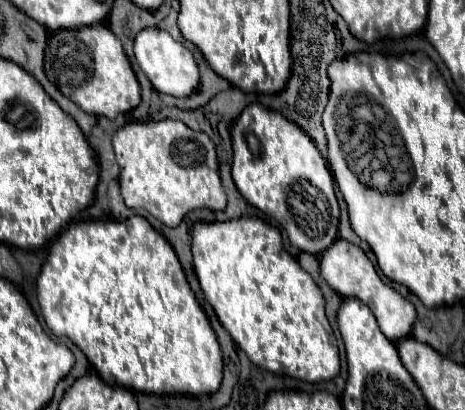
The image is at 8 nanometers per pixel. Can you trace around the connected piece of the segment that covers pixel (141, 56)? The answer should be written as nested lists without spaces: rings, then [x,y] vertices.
[[[147,28],[137,34],[135,58],[157,92],[181,98],[181,96],[193,94],[199,86],[199,68],[195,64],[193,54],[181,42],[173,40],[169,32],[161,30],[161,28]]]

